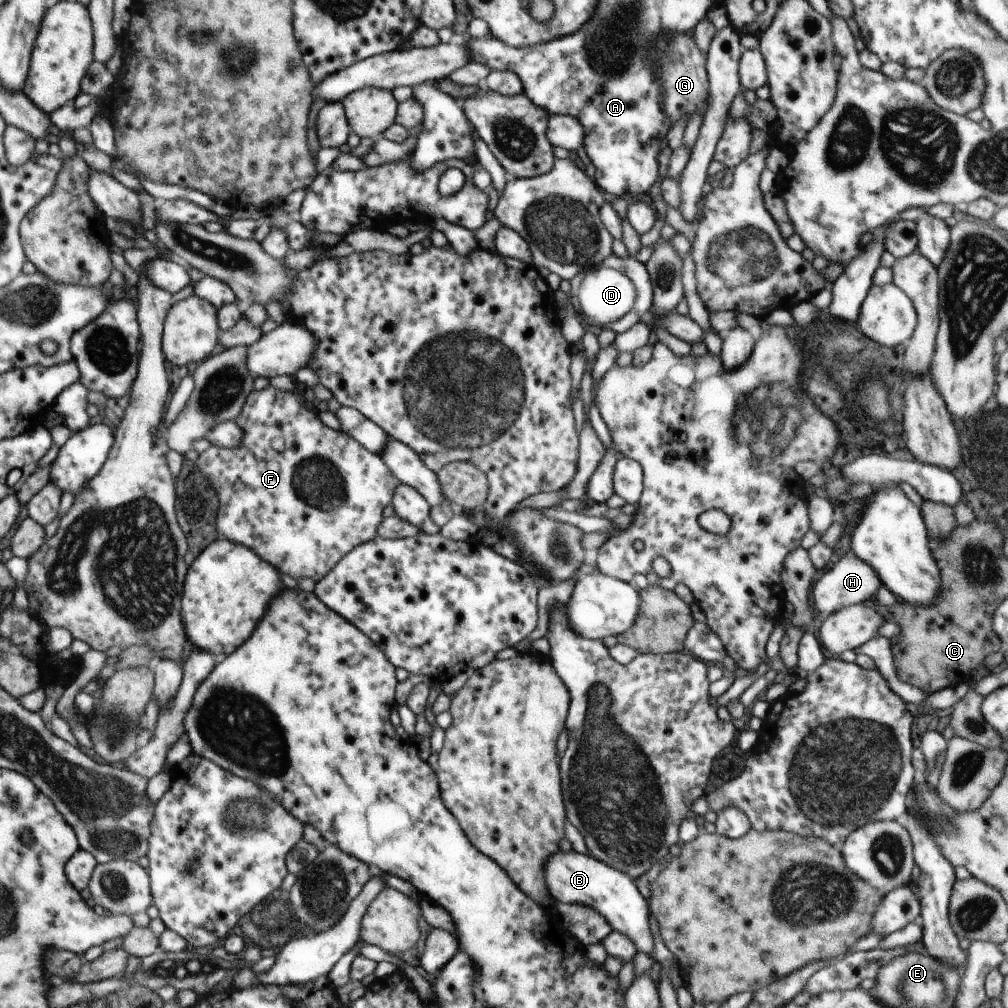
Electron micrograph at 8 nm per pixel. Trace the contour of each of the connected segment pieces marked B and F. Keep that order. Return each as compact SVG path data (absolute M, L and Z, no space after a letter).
M559 849L544 864L544 880L548 892L556 902L584 904L594 908L610 924L613 931L628 936L628 940L632 942L637 952L653 954L654 936L650 928L649 902L642 896L635 880L630 876L610 868L589 854L576 852L576 850L564 852Z
M272 385L264 390L254 390L248 395L247 402L244 403L243 412L236 420L238 426L242 428L242 442L238 448L220 448L219 445L212 444L207 450L199 454L196 464L202 472L202 476L210 480L214 486L216 496L218 496L218 510L216 518L216 532L218 539L228 539L236 544L243 544L246 548L251 548L264 562L268 562L277 568L282 574L292 576L294 580L312 578L314 582L319 582L356 546L374 540L378 536L378 527L382 522L382 512L388 504L392 504L394 488L398 486L399 480L390 472L387 464L384 464L380 455L366 450L360 442L356 442L347 433L329 428L319 418L315 408L315 401L310 393L300 385L293 391L281 390Z

